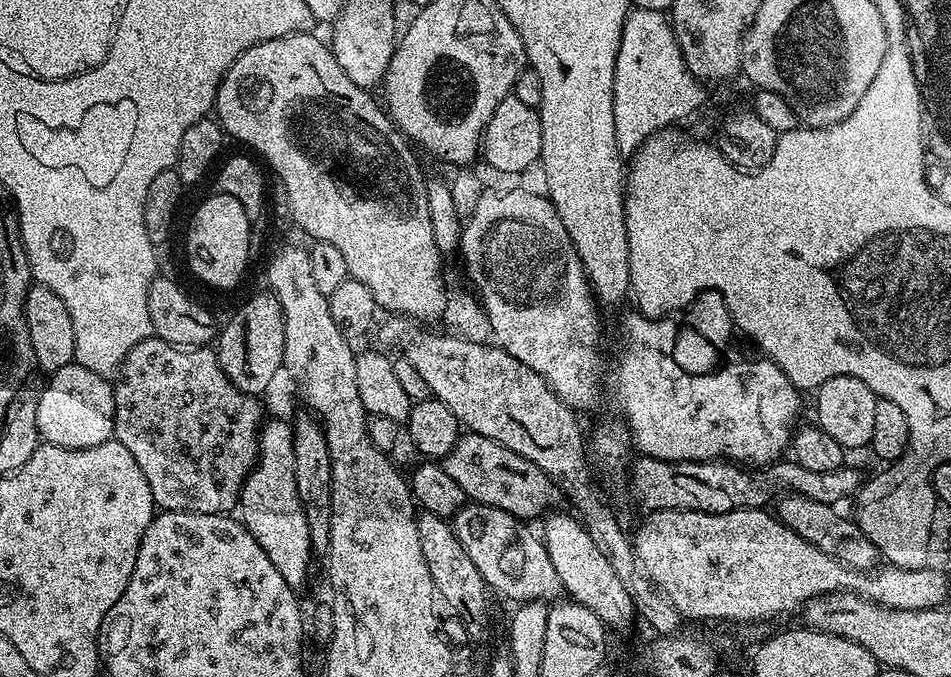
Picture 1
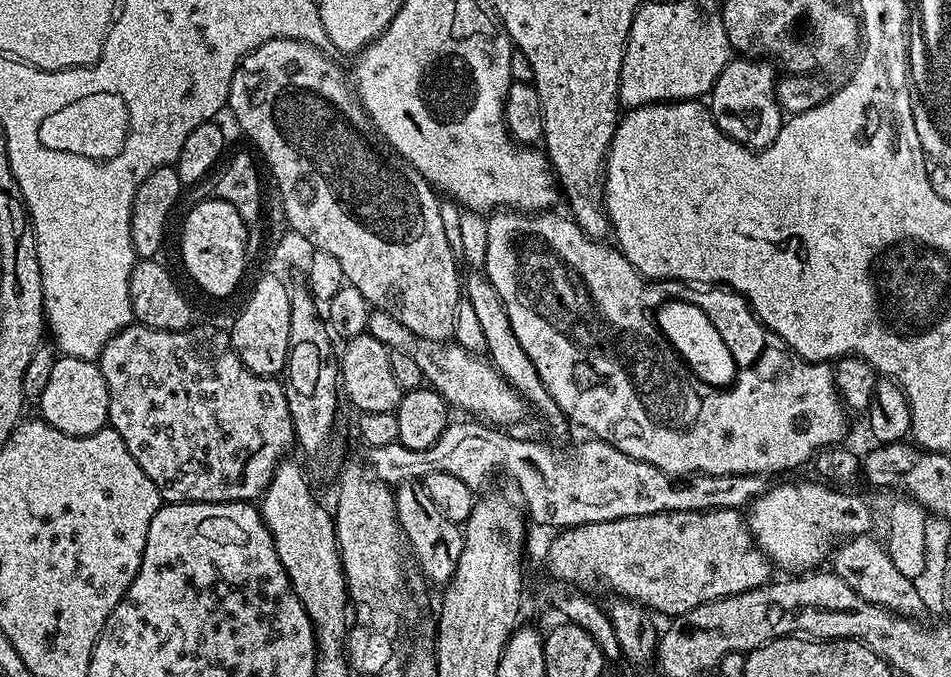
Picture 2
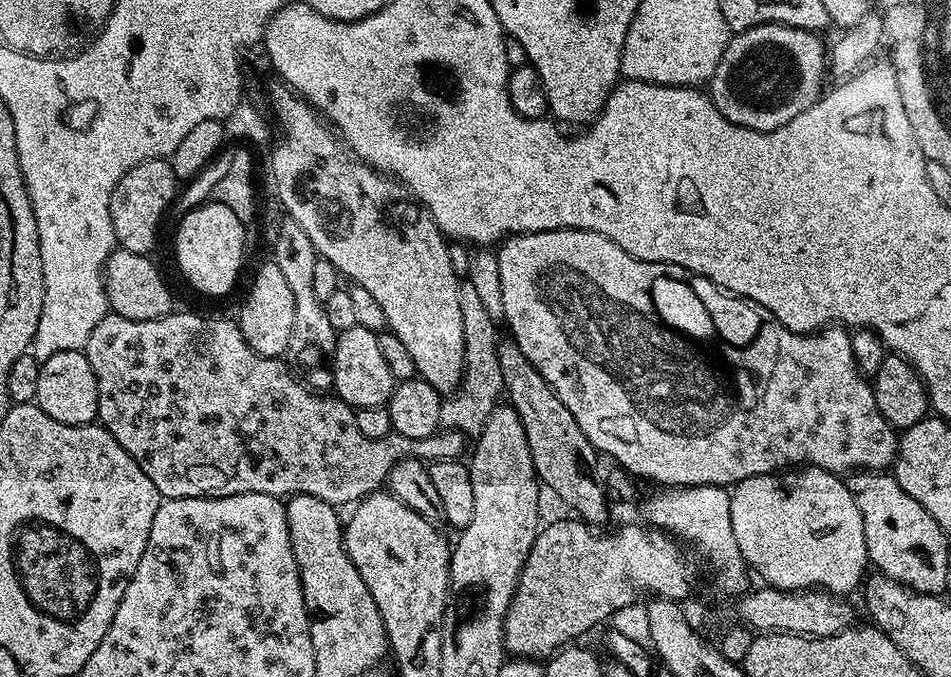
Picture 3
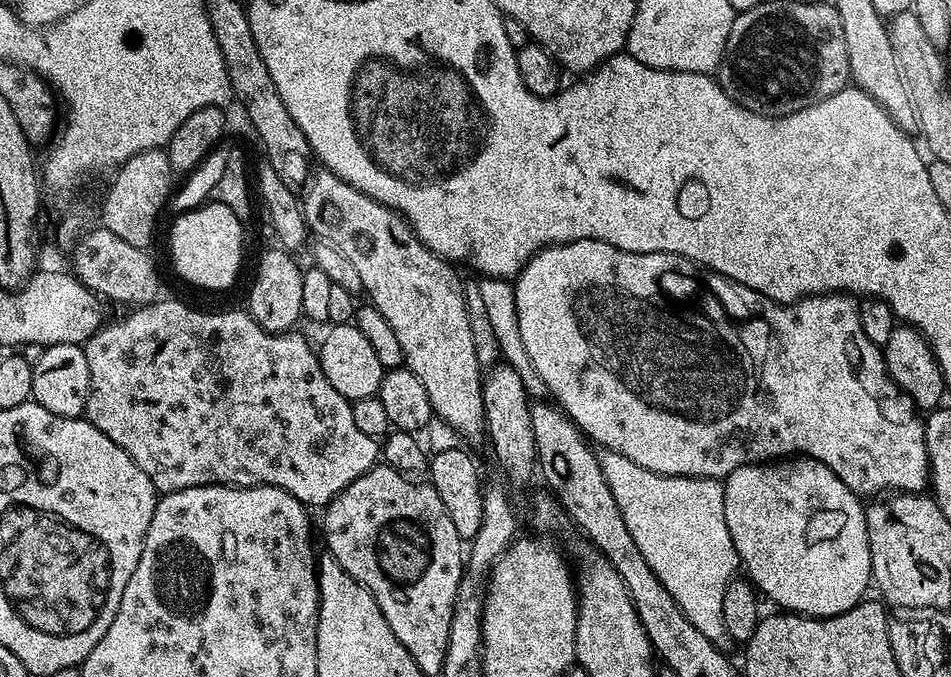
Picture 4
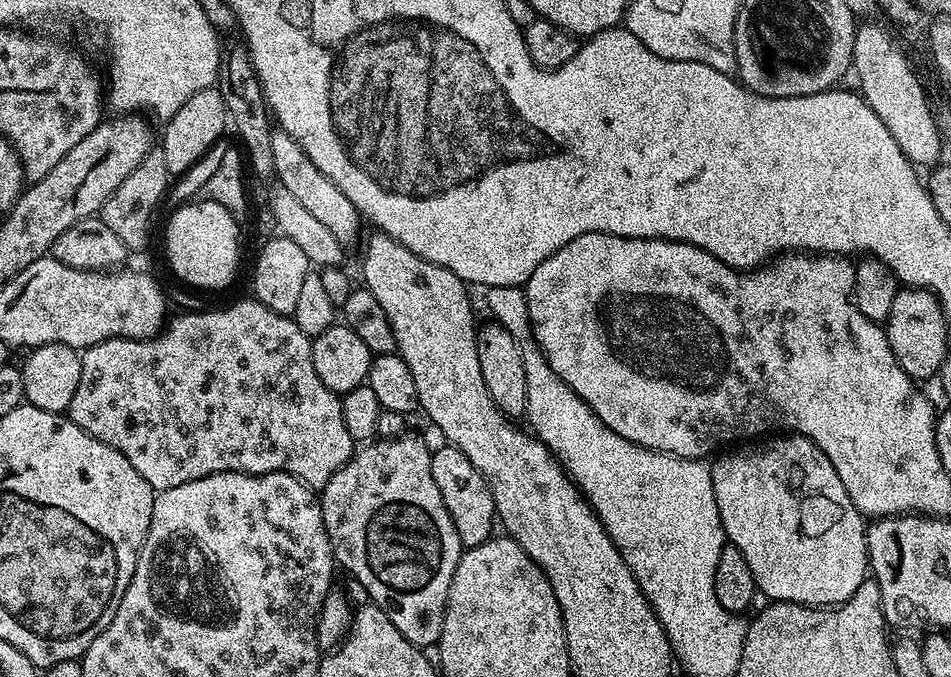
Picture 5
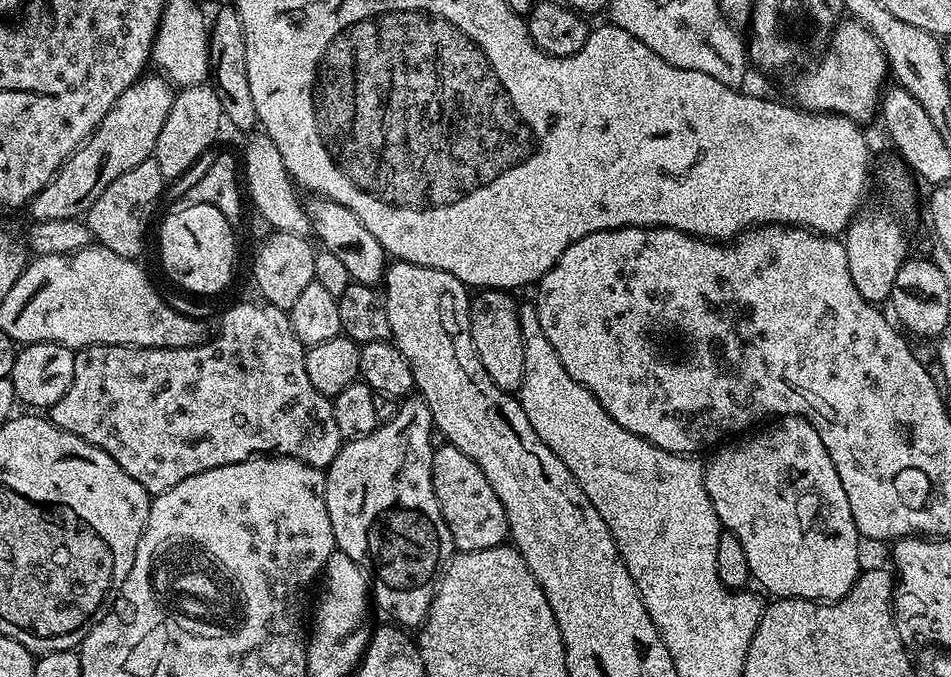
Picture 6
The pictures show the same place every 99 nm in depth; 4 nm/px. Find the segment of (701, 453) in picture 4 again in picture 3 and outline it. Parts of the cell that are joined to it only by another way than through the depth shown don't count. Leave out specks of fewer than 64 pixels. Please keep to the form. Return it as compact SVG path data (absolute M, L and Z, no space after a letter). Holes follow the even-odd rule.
M559 228L558 230L546 230L545 232L525 232L522 236L509 236L507 240L499 245L496 257L498 258L498 274L502 278L502 306L504 307L504 320L506 321L506 325L508 324L509 330L512 331L509 332L511 339L516 340L518 346L522 350L522 354L526 354L526 358L530 358L534 370L538 370L538 374L542 374L542 378L546 378L546 382L554 390L554 394L558 394L562 406L566 406L566 410L570 410L570 414L574 414L574 422L578 422L582 434L586 434L586 438L593 446L595 446L596 451L603 454L607 459L609 456L610 459L617 460L617 462L621 464L617 465L619 465L625 473L631 474L633 477L645 476L648 480L657 480L658 483L664 484L663 486L695 486L697 484L731 486L737 484L740 480L761 476L767 472L777 473L787 469L789 466L811 466L814 468L821 468L827 472L848 474L853 470L884 470L895 461L898 455L897 429L892 428L882 418L882 414L874 402L872 385L867 379L865 379L865 377L861 376L858 366L854 362L852 338L847 327L829 326L827 328L821 328L820 331L811 334L791 332L790 330L786 330L786 326L782 326L777 320L772 319L770 310L766 310L766 306L758 306L758 302L748 300L744 296L733 296L732 293L724 291L724 289L720 288L714 282L710 282L706 277L696 276L690 270L686 270L682 266L642 262L638 258L626 254L626 250L622 250L622 246L610 242L610 238L606 238L602 234L591 232L590 230ZM696 324L713 324L713 326L716 327L716 336L720 339L720 348L724 351L725 362L728 363L728 377L726 377L725 380L720 376L704 376L701 380L696 377L696 344L692 341L696 336Z

